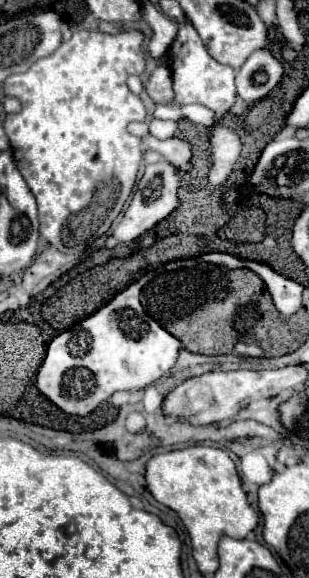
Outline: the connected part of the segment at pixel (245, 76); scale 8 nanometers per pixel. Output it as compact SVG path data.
M268 48L256 50L236 72L238 96L248 104L262 100L282 78L282 64Z

